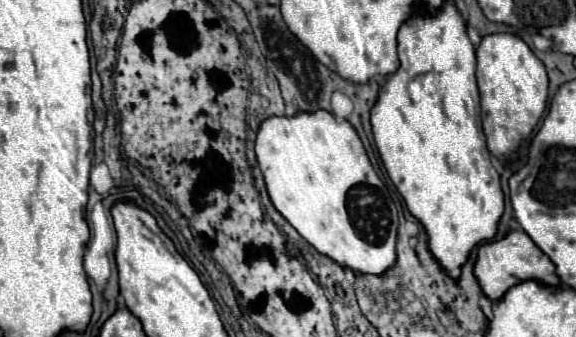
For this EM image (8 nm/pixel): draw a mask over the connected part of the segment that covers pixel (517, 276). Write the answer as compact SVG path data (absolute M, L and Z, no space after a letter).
M511 230L505 234L505 238L501 240L491 240L479 246L477 250L477 260L473 266L473 274L483 290L483 294L489 300L497 300L501 298L513 284L519 284L521 280L541 280L549 286L559 286L559 278L555 274L553 262L533 244L533 240L523 232L523 230Z

